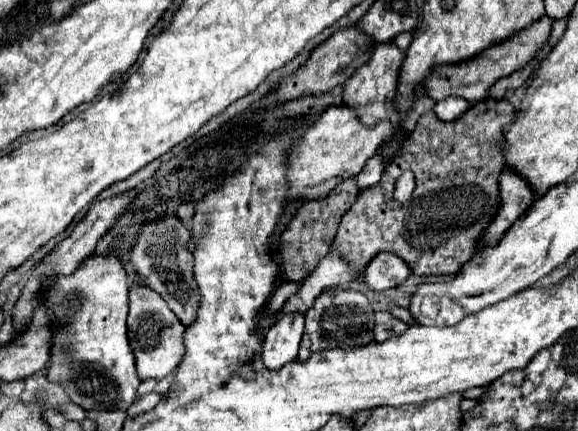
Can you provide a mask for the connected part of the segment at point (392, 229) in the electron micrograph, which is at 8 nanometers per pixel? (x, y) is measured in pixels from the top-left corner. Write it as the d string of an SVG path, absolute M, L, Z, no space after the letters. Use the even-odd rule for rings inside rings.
M486 99L476 105L472 105L460 119L452 123L442 123L432 111L422 115L416 129L404 137L400 155L386 167L382 181L376 187L364 189L354 207L342 217L336 241L334 241L334 253L330 257L324 257L314 273L302 283L296 295L288 297L284 307L280 309L276 319L282 319L288 313L306 313L314 299L326 291L336 287L348 287L348 283L354 279L354 273L364 269L374 255L380 251L392 251L398 257L402 257L416 275L456 275L464 263L468 263L476 251L476 241L486 229L486 225L494 217L494 209L498 209L498 177L504 169L504 157L500 151L502 145L502 127L514 121L516 109L506 99ZM410 169L416 177L416 189L412 193L412 199L406 203L394 201L394 185L400 177L400 171Z

